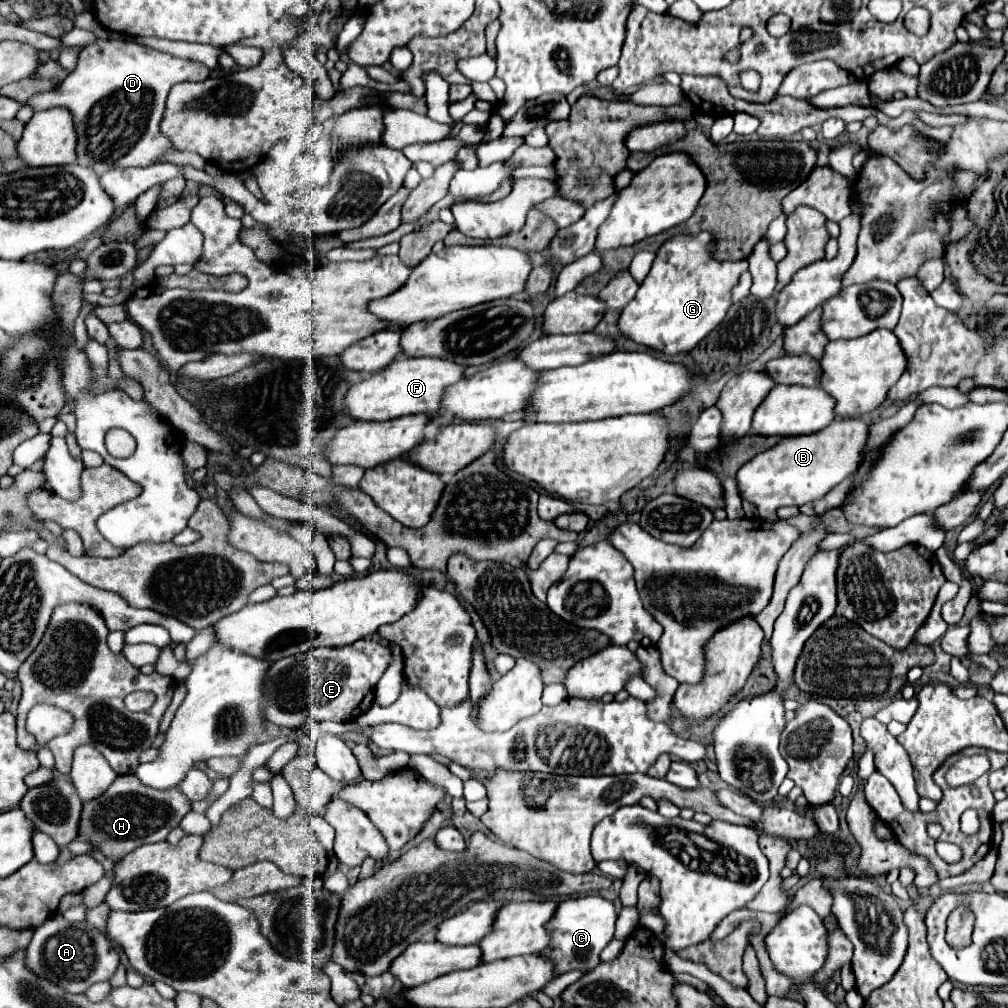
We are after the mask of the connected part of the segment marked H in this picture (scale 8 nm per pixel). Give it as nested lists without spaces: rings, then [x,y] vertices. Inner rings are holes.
[[[119,775],[103,795],[83,803],[77,839],[91,843],[93,851],[117,863],[145,843],[165,841],[189,809],[191,801],[177,789],[153,789],[143,785],[135,775]]]

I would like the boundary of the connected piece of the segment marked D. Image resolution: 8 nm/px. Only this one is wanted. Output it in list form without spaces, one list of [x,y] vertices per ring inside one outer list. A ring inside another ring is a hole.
[[[107,39],[107,41],[95,41],[93,45],[87,45],[79,53],[77,69],[73,73],[69,73],[61,85],[57,85],[53,91],[37,93],[37,95],[29,97],[25,105],[29,105],[35,111],[45,111],[45,109],[53,109],[53,107],[67,109],[73,115],[75,131],[79,135],[77,163],[83,167],[93,167],[97,175],[103,175],[105,171],[109,171],[113,167],[153,165],[167,151],[171,151],[173,149],[171,141],[159,129],[169,89],[183,81],[205,81],[207,77],[209,77],[209,69],[199,61],[175,57],[171,53],[149,49],[149,47],[143,47],[137,43]]]

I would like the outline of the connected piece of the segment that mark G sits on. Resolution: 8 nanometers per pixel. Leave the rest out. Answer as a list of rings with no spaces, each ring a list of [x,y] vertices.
[[[709,231],[669,239],[641,283],[633,301],[629,301],[619,317],[619,333],[635,343],[667,355],[691,351],[707,337],[731,307],[731,287],[739,275],[747,271],[747,261],[713,261],[713,237]]]

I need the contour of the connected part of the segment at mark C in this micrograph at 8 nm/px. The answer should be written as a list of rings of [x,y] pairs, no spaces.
[[[599,895],[565,899],[559,903],[555,915],[545,923],[545,931],[549,933],[551,941],[541,951],[541,955],[553,963],[555,975],[561,975],[561,973],[567,973],[573,969],[591,971],[601,961],[599,953],[613,939],[615,919],[617,919],[617,915],[615,915],[613,903]]]

